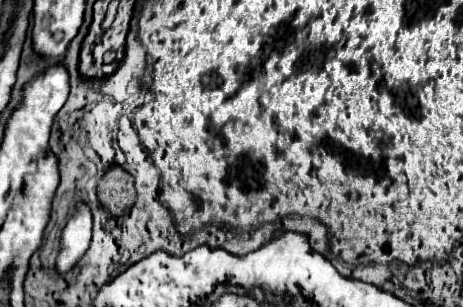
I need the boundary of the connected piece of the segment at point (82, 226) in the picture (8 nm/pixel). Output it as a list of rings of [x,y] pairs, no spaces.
[[[76,202],[74,214],[66,222],[60,234],[60,250],[56,256],[56,272],[68,272],[76,262],[78,256],[82,258],[88,250],[92,236],[92,212],[84,202]]]

